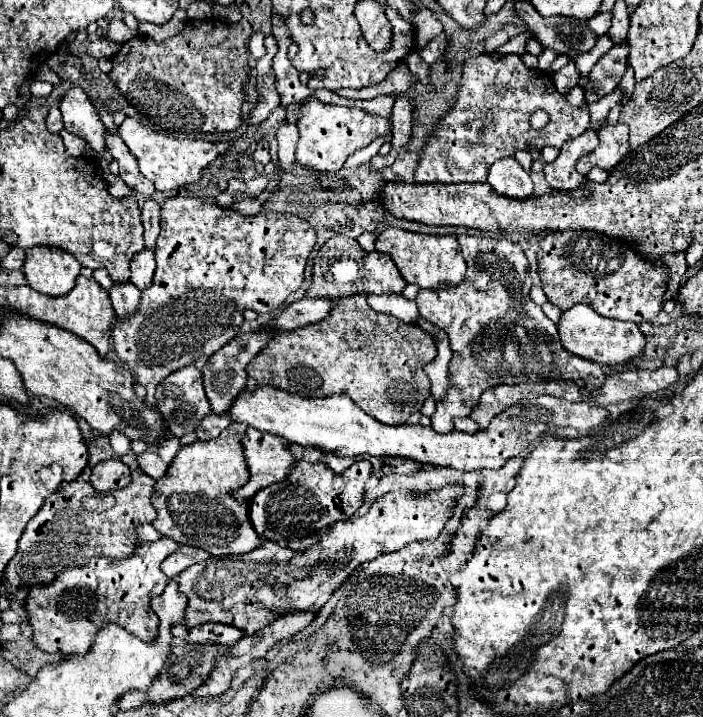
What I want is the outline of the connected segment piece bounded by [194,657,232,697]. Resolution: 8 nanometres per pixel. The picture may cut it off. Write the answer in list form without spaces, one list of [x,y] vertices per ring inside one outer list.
[[[218,657],[216,659],[216,667],[212,669],[210,677],[202,683],[202,687],[198,687],[194,691],[196,697],[218,697],[224,691],[228,691],[230,687],[230,679],[232,679],[232,671],[226,667],[226,657]]]

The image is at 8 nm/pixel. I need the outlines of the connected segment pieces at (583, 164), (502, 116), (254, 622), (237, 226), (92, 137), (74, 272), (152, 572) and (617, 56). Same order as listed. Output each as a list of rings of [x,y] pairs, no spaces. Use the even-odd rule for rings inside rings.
[[[604,125],[598,131],[600,145],[588,153],[582,155],[576,163],[576,171],[580,175],[586,175],[590,167],[598,165],[606,171],[610,171],[618,161],[622,161],[628,155],[628,127],[626,125]]]
[[[484,53],[480,57],[466,59],[464,63],[464,77],[462,85],[458,89],[458,99],[454,109],[440,121],[440,129],[434,133],[430,139],[426,151],[422,153],[420,167],[414,175],[416,183],[462,183],[462,181],[486,181],[488,169],[492,167],[494,161],[502,157],[512,157],[514,151],[518,149],[528,149],[528,145],[534,145],[538,149],[552,145],[552,147],[562,147],[566,141],[578,137],[586,127],[590,125],[590,113],[588,105],[582,107],[572,107],[554,87],[550,77],[546,77],[538,69],[528,69],[522,59],[515,54],[504,55],[500,59],[494,59],[490,53]],[[534,111],[546,111],[550,115],[550,121],[546,123],[544,129],[532,129],[530,117]]]
[[[268,541],[250,553],[244,555],[226,555],[226,557],[210,557],[204,563],[196,563],[194,567],[182,571],[176,581],[180,585],[180,591],[188,597],[186,607],[186,625],[196,627],[204,623],[226,623],[242,629],[244,633],[256,633],[266,623],[274,621],[278,617],[276,611],[270,611],[268,607],[262,607],[256,601],[256,589],[268,583],[286,583],[290,575],[302,575],[300,571],[290,571],[286,563],[294,551],[280,547],[274,541]]]
[[[170,197],[162,203],[160,217],[162,217],[160,221],[162,229],[154,249],[156,271],[154,271],[152,285],[142,291],[142,299],[134,313],[126,319],[120,319],[116,315],[110,327],[118,357],[128,365],[128,369],[136,375],[138,383],[148,391],[144,401],[150,407],[158,407],[166,425],[172,427],[172,433],[176,435],[174,437],[168,431],[168,437],[162,439],[158,445],[154,445],[154,451],[162,459],[154,451],[144,451],[138,457],[140,469],[152,479],[162,477],[168,469],[166,463],[170,463],[176,457],[180,449],[178,437],[182,437],[188,431],[194,431],[200,425],[200,421],[210,413],[210,403],[202,389],[202,373],[190,363],[194,363],[202,355],[216,353],[220,347],[232,341],[240,325],[244,323],[246,309],[254,309],[256,313],[276,311],[286,301],[288,295],[298,291],[304,283],[304,267],[308,255],[316,245],[316,231],[306,221],[290,213],[260,211],[254,217],[244,217],[234,209],[220,207],[216,203],[202,201],[196,197]]]
[[[72,85],[60,97],[58,109],[62,111],[66,131],[80,135],[94,149],[94,153],[106,151],[106,143],[104,143],[106,127],[100,121],[90,97],[84,93],[80,85]]]
[[[32,247],[26,251],[24,275],[28,285],[44,295],[60,297],[72,291],[82,265],[58,247]]]
[[[160,537],[156,543],[138,545],[138,551],[130,559],[118,561],[118,559],[108,559],[108,557],[92,557],[82,567],[64,569],[62,573],[58,573],[58,577],[50,585],[34,585],[34,587],[30,587],[24,607],[26,607],[26,613],[28,613],[28,623],[30,623],[32,631],[34,631],[36,647],[42,649],[42,651],[50,651],[50,653],[84,655],[90,649],[96,631],[104,623],[118,623],[126,631],[130,631],[132,635],[140,637],[142,641],[154,639],[156,629],[158,629],[158,617],[150,609],[150,599],[160,595],[164,591],[164,587],[168,585],[168,577],[160,571],[160,563],[170,553],[178,551],[178,547],[180,547],[180,543],[176,543],[176,541],[168,539],[168,537]]]
[[[624,41],[624,43],[616,43],[606,55],[598,59],[598,63],[592,67],[588,75],[588,87],[584,91],[586,103],[596,103],[606,93],[614,91],[614,87],[620,83],[626,71],[628,53],[630,53],[630,45],[628,41]]]

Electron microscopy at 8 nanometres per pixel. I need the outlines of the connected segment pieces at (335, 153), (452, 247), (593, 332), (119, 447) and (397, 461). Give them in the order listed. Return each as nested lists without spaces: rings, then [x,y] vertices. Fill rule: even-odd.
[[[310,95],[302,107],[302,117],[298,119],[300,141],[296,147],[296,161],[300,165],[308,165],[320,171],[338,171],[342,169],[346,157],[358,149],[368,147],[374,139],[392,133],[392,119],[380,117],[376,113],[368,113],[358,107],[338,107],[320,103],[314,95]]]
[[[388,227],[378,235],[376,251],[390,253],[406,283],[416,283],[418,287],[438,289],[438,287],[458,285],[466,273],[466,263],[458,247],[458,237],[454,235],[438,237],[438,235],[422,235],[422,233],[410,233],[398,227]]]
[[[574,305],[568,311],[562,313],[560,323],[560,341],[566,351],[596,361],[600,365],[620,365],[626,363],[632,357],[638,357],[644,349],[644,333],[638,329],[634,321],[618,321],[618,319],[608,319],[598,315],[590,305]]]
[[[115,430],[110,435],[110,443],[112,443],[112,449],[116,451],[116,455],[126,455],[126,451],[130,451],[130,439],[124,437],[120,431]]]
[[[387,457],[384,459],[384,461],[386,461],[386,463],[390,463],[390,465],[394,467],[395,472],[399,474],[420,471],[426,467],[425,465],[416,463],[410,459]]]

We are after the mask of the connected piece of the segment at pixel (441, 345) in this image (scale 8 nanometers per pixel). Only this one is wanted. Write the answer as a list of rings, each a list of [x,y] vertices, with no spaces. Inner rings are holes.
[[[419,317],[416,324],[424,330],[429,330],[429,333],[434,337],[436,341],[436,359],[424,367],[428,379],[432,381],[432,395],[436,401],[442,399],[442,395],[446,393],[448,389],[448,363],[450,363],[450,357],[452,357],[452,351],[450,351],[450,345],[448,345],[448,337],[446,333],[436,326],[430,324],[422,317]]]

